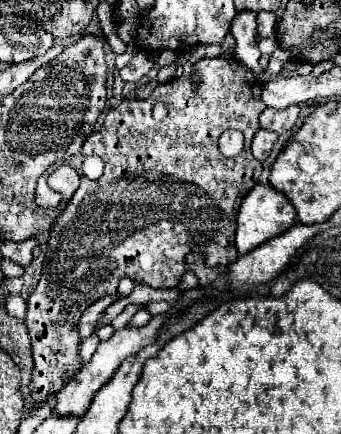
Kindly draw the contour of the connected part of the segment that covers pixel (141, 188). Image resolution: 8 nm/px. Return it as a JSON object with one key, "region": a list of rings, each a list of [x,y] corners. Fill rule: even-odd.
{"region":[[[205,57],[195,63],[195,69],[201,73],[199,83],[191,81],[193,65],[185,65],[179,79],[157,85],[147,99],[123,99],[117,107],[109,109],[101,129],[91,135],[81,153],[69,161],[69,165],[81,175],[81,185],[51,227],[51,237],[47,243],[49,251],[43,263],[41,281],[27,303],[27,331],[31,335],[35,361],[31,381],[35,403],[41,403],[57,393],[63,387],[65,377],[79,369],[77,347],[81,337],[77,333],[77,321],[89,303],[95,303],[103,295],[115,293],[121,277],[147,283],[155,289],[171,289],[177,287],[181,275],[185,273],[183,259],[191,251],[207,255],[207,267],[229,265],[239,257],[235,247],[235,225],[241,203],[231,203],[231,195],[227,195],[223,187],[207,187],[207,177],[215,175],[215,165],[195,157],[193,151],[219,151],[217,139],[221,133],[227,129],[239,129],[245,135],[245,147],[237,161],[225,159],[225,177],[259,177],[261,163],[251,155],[249,147],[255,131],[259,129],[259,115],[265,109],[263,101],[259,99],[261,85],[237,59]],[[155,101],[163,101],[169,109],[169,115],[163,121],[155,121],[151,117],[151,105]],[[87,155],[97,155],[105,163],[103,175],[95,181],[81,173],[79,159]]]}

